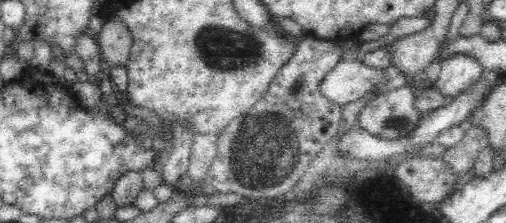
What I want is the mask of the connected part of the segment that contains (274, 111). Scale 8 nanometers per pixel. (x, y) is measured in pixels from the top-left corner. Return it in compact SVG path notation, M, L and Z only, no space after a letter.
M312 34L298 39L291 58L280 67L264 96L246 114L236 117L215 137L217 156L206 176L207 189L216 193L237 194L244 198L280 196L294 188L308 171L309 165L329 144L340 126L340 105L320 93L320 82L340 61L336 40L319 39Z

